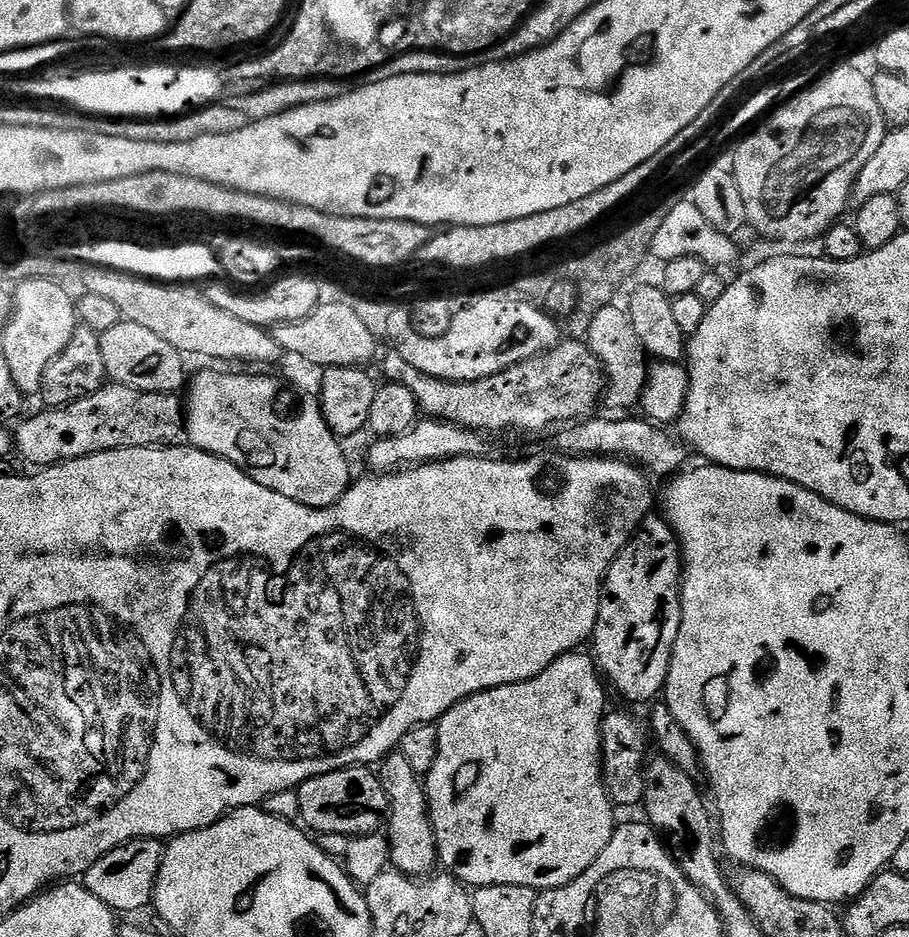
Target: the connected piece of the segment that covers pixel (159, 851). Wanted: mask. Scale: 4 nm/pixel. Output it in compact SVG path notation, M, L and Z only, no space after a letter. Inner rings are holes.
M159 839L128 840L122 846L110 850L94 866L85 870L82 883L94 898L117 914L136 912L153 903L158 882L158 870L162 866L165 845Z

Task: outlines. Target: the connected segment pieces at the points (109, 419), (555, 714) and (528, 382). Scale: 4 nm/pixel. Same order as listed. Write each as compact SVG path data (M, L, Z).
M111 382L105 383L94 394L67 404L64 408L45 407L43 411L29 420L21 419L21 424L14 428L15 451L20 451L30 463L36 464L32 466L63 464L66 460L77 460L83 456L119 448L166 448L175 445L179 441L176 439L183 437L186 432L186 408L179 395L134 390L130 386Z
M583 651L568 652L560 656L542 674L533 680L507 684L491 688L485 692L475 692L465 700L460 701L436 724L438 730L438 758L434 758L434 766L430 766L426 777L428 793L428 817L432 820L432 829L436 835L436 855L441 865L445 864L447 871L455 876L461 884L473 889L486 886L526 886L543 890L546 888L561 888L578 874L582 874L592 865L594 858L606 850L606 842L616 833L618 819L617 809L608 797L604 785L604 755L602 754L602 730L606 707L604 708L605 681L602 673L591 655L583 656Z
M561 339L550 350L540 352L521 364L510 366L490 378L481 380L443 380L430 374L422 374L422 370L414 370L410 362L406 362L394 350L384 360L384 372L389 381L394 384L404 384L410 394L418 402L421 413L433 420L443 420L445 424L456 424L459 428L469 428L471 432L489 434L488 432L544 432L547 428L567 426L575 421L593 415L596 403L601 403L606 392L606 377L604 367L599 358L583 339Z

